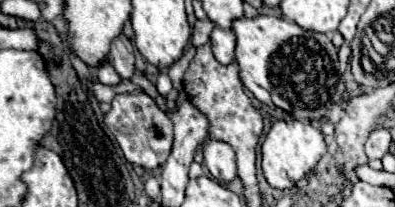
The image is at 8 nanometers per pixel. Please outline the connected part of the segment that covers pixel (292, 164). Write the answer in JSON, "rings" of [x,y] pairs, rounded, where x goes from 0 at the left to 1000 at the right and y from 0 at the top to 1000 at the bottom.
{"rings":[[[749,575],[699,585],[678,633],[673,681],[663,691],[668,855],[699,913],[739,913],[749,874],[759,874],[780,826],[795,816],[795,797],[810,778],[820,739],[825,739],[825,691],[810,623],[790,614],[775,585],[749,585]]]}

